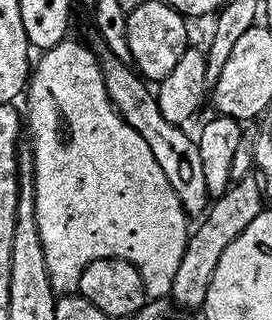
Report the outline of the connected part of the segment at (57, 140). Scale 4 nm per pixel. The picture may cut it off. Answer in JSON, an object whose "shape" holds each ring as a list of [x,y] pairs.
{"shape":[[[65,39],[60,41],[54,47],[43,50],[39,54],[40,62],[35,62],[34,68],[31,70],[28,78],[28,84],[26,86],[26,98],[28,97],[28,113],[26,109],[26,129],[32,132],[33,141],[30,142],[30,148],[32,151],[32,172],[34,174],[34,188],[36,190],[36,218],[38,219],[38,227],[40,228],[40,234],[42,235],[42,251],[46,255],[46,271],[50,275],[50,283],[52,289],[58,295],[72,295],[79,290],[80,280],[82,279],[82,271],[86,267],[90,267],[90,263],[94,263],[98,259],[126,259],[126,263],[130,263],[135,269],[142,275],[144,280],[144,291],[149,298],[154,297],[167,297],[172,292],[174,287],[174,275],[178,275],[178,265],[182,263],[182,251],[186,251],[186,243],[188,242],[188,235],[190,232],[190,217],[184,212],[182,203],[179,202],[178,195],[174,193],[174,188],[170,187],[170,183],[167,182],[166,175],[162,173],[162,169],[159,167],[158,162],[154,159],[154,154],[150,151],[150,147],[147,145],[145,139],[134,131],[133,127],[130,127],[129,123],[123,121],[123,119],[116,112],[115,107],[112,105],[112,101],[108,98],[108,92],[106,91],[106,83],[104,82],[104,72],[100,70],[100,64],[96,58],[95,53],[92,52],[91,44],[85,43],[84,45],[80,41],[72,41],[73,39]]]}

